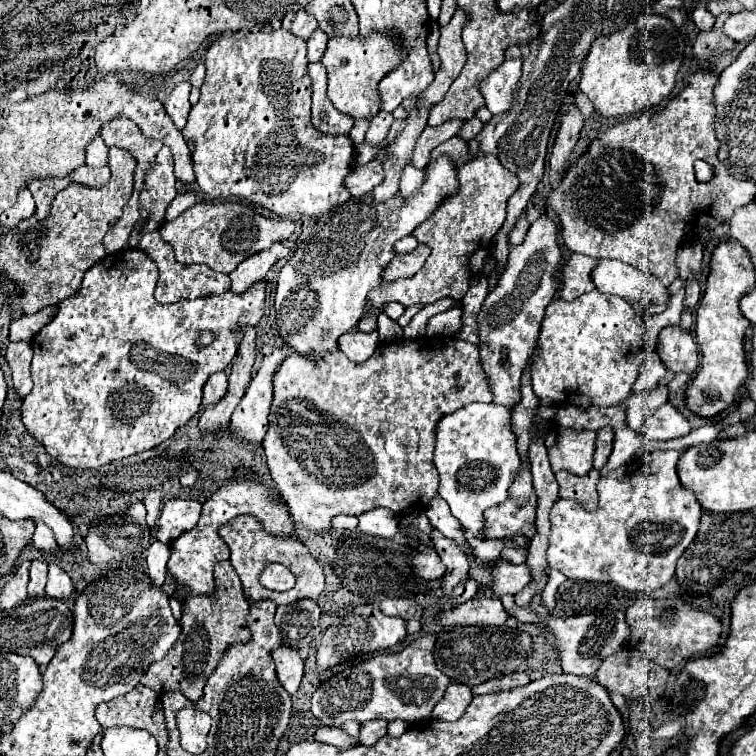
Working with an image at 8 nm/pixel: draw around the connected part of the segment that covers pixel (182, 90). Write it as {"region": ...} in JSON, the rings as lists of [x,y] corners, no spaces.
{"region":[[[182,82],[174,88],[174,92],[170,94],[170,98],[166,100],[166,112],[170,114],[172,122],[182,130],[190,112],[190,102],[188,102],[188,94],[190,94],[190,84]]]}

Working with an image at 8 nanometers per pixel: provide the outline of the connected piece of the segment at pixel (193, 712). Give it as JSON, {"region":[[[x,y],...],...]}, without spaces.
{"region":[[[186,708],[178,712],[180,746],[186,752],[200,754],[206,748],[206,736],[210,730],[210,716],[196,708]]]}

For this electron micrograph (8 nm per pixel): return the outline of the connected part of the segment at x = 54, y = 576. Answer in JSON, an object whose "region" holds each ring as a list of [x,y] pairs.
{"region":[[[56,564],[48,566],[48,584],[46,584],[46,596],[56,600],[70,600],[74,594],[74,586],[70,576]]]}

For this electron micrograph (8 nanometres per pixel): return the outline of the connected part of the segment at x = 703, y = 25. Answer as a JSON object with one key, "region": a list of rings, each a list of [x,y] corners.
{"region":[[[698,4],[692,12],[692,20],[700,30],[712,30],[714,26],[714,16],[708,12],[708,8],[704,4]]]}

